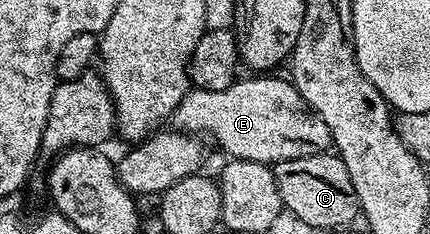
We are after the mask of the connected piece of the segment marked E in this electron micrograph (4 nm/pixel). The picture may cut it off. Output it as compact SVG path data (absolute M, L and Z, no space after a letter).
M270 76L240 78L228 90L190 89L174 111L173 127L183 134L211 136L227 152L225 155L235 160L273 166L281 160L325 153L332 144L328 126L304 102L293 81Z

